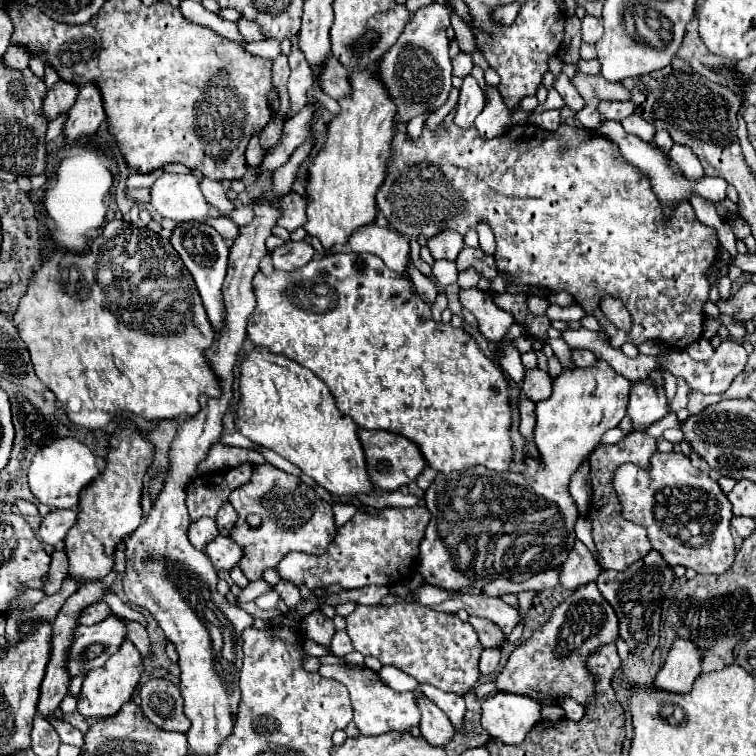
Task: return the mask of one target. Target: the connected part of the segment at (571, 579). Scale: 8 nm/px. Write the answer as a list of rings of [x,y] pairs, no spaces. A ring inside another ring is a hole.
[[[576,540],[566,562],[560,566],[560,584],[564,588],[578,588],[586,582],[596,580],[600,574],[600,568],[592,556],[592,552]]]

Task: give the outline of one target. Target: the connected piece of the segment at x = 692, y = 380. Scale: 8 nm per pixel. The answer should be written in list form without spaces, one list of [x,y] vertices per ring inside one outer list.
[[[728,338],[728,340],[724,340],[724,342],[716,348],[714,356],[712,356],[708,362],[694,362],[694,360],[688,356],[686,350],[670,350],[670,354],[668,354],[666,362],[662,364],[662,368],[670,370],[674,376],[686,378],[686,382],[688,382],[688,386],[690,386],[692,390],[702,390],[702,392],[706,392],[706,394],[722,394],[722,392],[726,392],[726,390],[730,388],[730,382],[732,382],[738,374],[742,374],[742,370],[746,368],[746,362],[748,362],[748,352],[744,350],[744,346],[742,346],[738,340]]]

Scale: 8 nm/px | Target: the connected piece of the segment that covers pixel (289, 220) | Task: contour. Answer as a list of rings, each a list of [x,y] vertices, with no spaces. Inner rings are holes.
[[[292,192],[292,194],[286,194],[284,198],[280,198],[276,204],[278,204],[278,210],[282,212],[282,216],[276,222],[278,226],[292,232],[306,224],[306,198]]]

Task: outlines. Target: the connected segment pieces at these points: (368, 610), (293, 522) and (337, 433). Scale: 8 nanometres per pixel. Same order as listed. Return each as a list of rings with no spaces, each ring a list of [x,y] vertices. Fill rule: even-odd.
[[[396,602],[392,606],[356,606],[356,610],[346,616],[346,632],[354,644],[354,650],[362,652],[364,656],[376,656],[382,664],[392,664],[414,676],[420,684],[432,684],[444,692],[464,696],[476,686],[480,676],[478,660],[482,644],[474,628],[468,622],[462,622],[456,614],[434,612],[426,606],[418,606],[418,602]]]
[[[272,464],[254,466],[250,482],[230,494],[230,504],[238,512],[230,538],[242,548],[238,568],[248,580],[260,580],[264,570],[276,568],[288,552],[322,554],[336,536],[330,504],[300,478],[282,472]]]
[[[258,346],[248,352],[240,364],[240,402],[236,406],[234,418],[240,434],[290,460],[328,492],[334,492],[338,496],[352,496],[358,492],[368,494],[372,490],[372,484],[366,474],[364,452],[356,434],[358,426],[336,408],[336,400],[330,394],[328,386],[308,368],[296,364],[294,360],[284,358],[282,354],[272,354],[268,348],[264,350]]]

